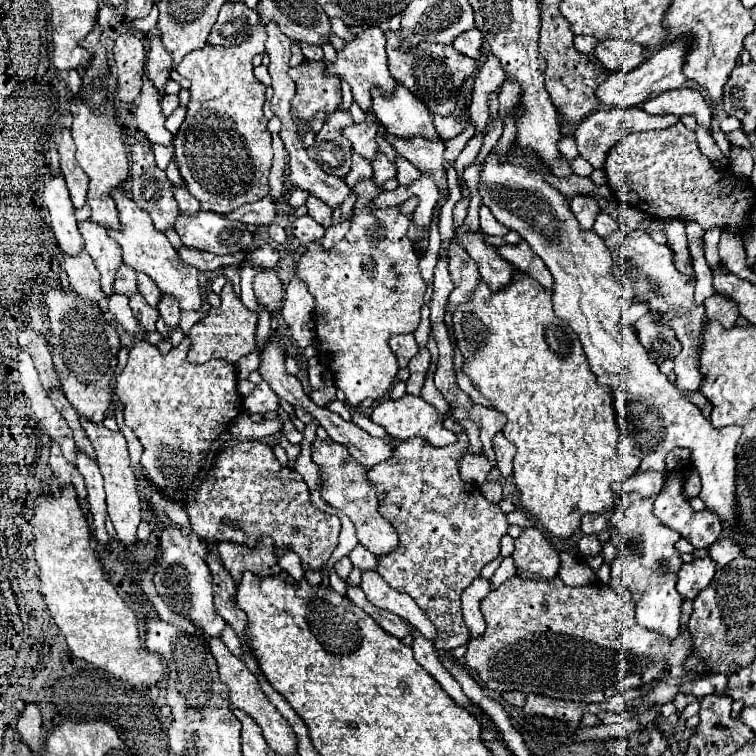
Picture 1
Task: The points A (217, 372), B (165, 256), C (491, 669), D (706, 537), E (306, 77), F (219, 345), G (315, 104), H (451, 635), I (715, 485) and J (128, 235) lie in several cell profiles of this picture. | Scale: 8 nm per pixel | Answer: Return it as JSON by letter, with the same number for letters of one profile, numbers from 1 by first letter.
{"A":1,"B":2,"C":3,"D":4,"E":5,"F":6,"G":5,"H":7,"I":8,"J":2}

